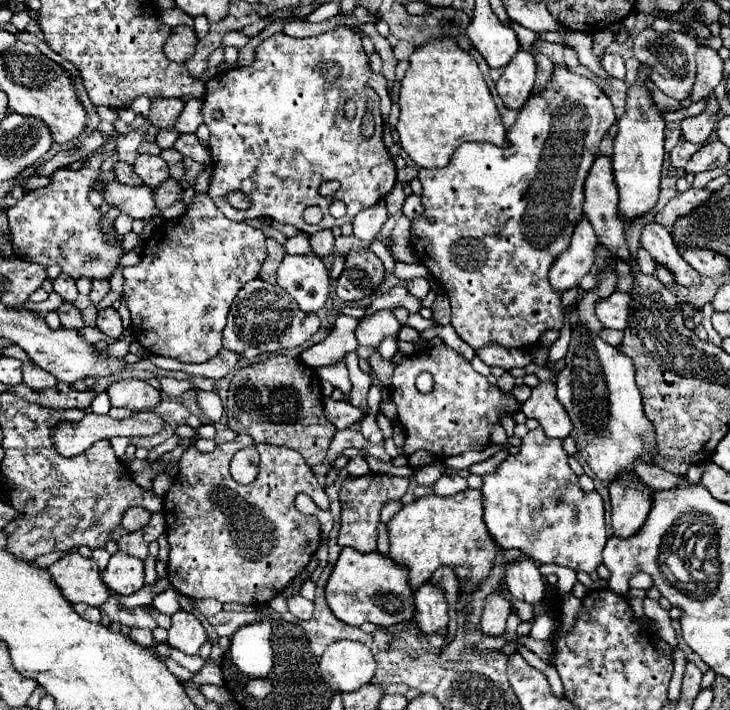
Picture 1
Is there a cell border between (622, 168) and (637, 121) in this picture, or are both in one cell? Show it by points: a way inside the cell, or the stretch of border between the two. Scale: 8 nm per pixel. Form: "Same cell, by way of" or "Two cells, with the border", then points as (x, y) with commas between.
Same cell, by way of (628, 146)

